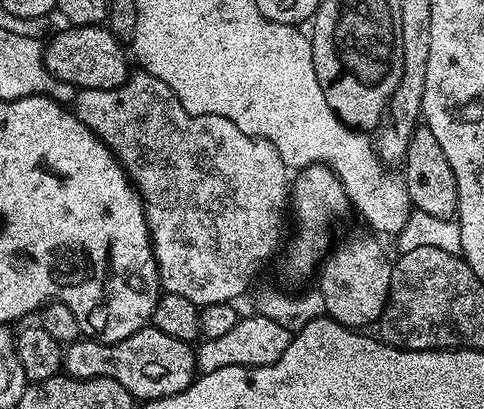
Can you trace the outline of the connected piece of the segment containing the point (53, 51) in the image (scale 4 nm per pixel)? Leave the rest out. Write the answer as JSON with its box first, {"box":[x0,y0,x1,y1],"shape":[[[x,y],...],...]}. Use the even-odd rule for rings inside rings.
{"box":[44,25,129,91],"shape":[[[68,25],[63,29],[65,31],[58,32],[52,40],[47,40],[44,48],[44,60],[55,79],[61,79],[85,91],[114,89],[128,80],[129,52],[125,44],[120,43],[107,26],[74,27]]]}

